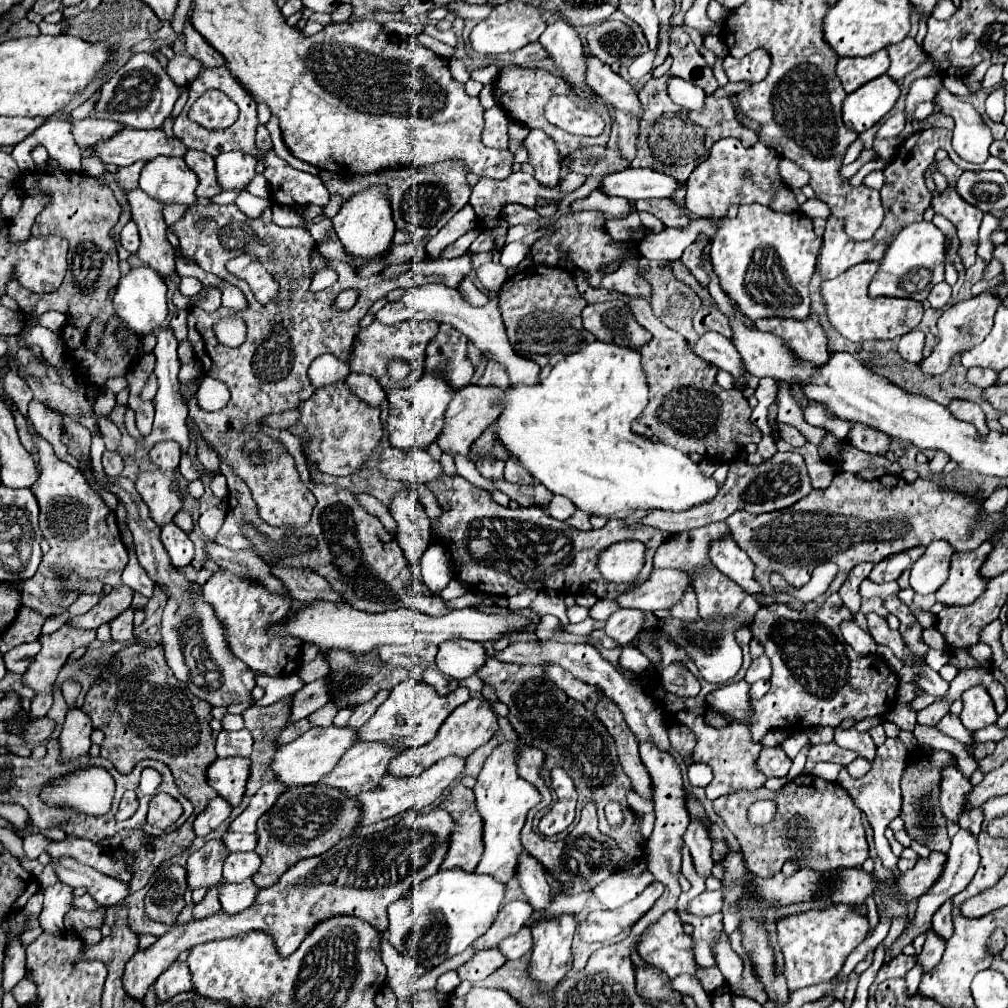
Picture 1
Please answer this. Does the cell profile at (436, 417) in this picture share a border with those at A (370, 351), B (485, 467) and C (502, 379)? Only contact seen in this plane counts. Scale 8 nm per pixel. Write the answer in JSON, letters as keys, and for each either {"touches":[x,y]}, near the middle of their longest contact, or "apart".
{"A":{"touches":[405,387]},"B":"apart","C":"apart"}

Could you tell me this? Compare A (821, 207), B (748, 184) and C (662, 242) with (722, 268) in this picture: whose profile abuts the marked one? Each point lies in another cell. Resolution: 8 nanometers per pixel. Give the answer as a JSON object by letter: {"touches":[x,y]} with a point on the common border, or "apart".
{"A":{"touches":[806,214]},"B":{"touches":[769,207]},"C":{"touches":[715,225]}}

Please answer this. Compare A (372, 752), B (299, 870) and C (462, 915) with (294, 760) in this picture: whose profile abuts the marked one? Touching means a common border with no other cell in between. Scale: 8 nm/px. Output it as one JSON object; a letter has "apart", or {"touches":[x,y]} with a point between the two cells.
{"A":{"touches":[336,763]},"B":"apart","C":"apart"}

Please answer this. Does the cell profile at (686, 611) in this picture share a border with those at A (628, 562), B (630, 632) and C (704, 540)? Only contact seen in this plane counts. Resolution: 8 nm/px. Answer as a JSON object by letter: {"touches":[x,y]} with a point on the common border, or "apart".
{"A":"apart","B":"apart","C":{"touches":[696,600]}}

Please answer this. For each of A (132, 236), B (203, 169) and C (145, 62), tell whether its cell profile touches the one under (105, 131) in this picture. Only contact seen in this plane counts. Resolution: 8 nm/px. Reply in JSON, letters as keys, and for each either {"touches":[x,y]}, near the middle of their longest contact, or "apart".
{"A":"apart","B":"apart","C":{"touches":[108,120]}}

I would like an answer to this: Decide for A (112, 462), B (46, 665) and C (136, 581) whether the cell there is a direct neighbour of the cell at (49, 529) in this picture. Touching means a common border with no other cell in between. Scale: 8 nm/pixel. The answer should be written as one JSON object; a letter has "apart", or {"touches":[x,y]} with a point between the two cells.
{"A":"apart","B":{"touches":[80,629]},"C":{"touches":[122,573]}}

